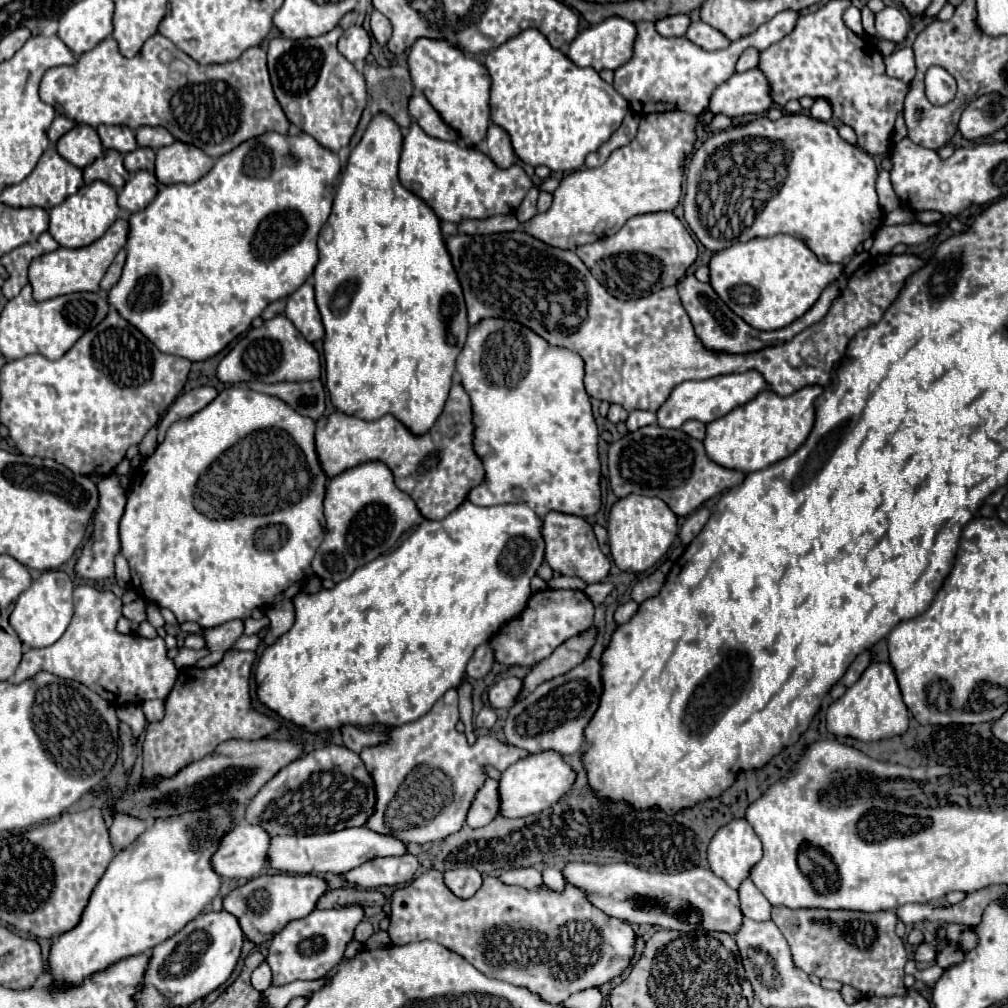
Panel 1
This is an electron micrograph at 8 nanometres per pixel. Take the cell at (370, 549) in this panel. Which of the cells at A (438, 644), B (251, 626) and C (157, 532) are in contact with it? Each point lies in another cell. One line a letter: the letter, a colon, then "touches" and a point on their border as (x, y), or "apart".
A: touches (367, 563)
B: apart
C: touches (324, 525)

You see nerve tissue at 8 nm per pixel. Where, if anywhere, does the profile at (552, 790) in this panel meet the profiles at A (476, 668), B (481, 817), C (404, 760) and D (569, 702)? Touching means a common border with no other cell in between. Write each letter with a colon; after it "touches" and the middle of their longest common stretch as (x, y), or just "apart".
A: apart
B: touches (499, 797)
C: touches (514, 762)
D: touches (547, 749)

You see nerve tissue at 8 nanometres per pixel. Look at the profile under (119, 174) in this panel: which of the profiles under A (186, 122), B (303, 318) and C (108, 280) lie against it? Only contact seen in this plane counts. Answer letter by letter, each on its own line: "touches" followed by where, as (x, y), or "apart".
A: apart
B: apart
C: apart

